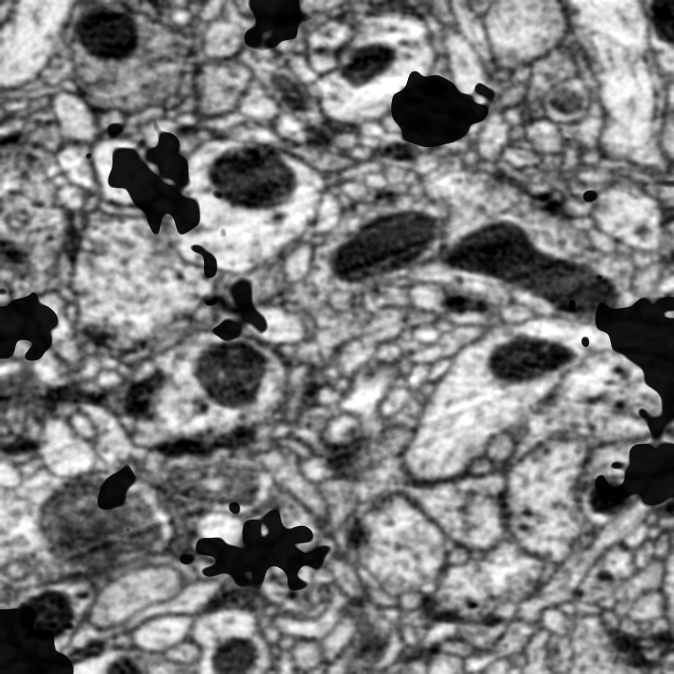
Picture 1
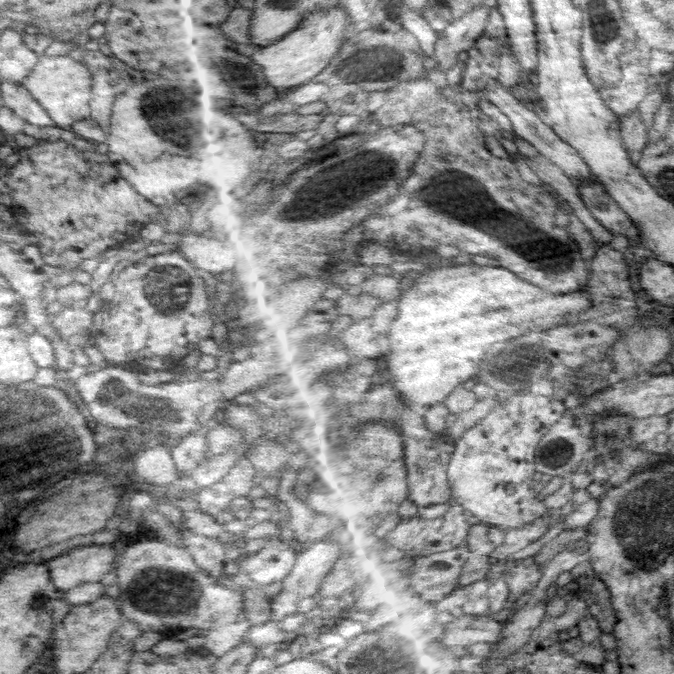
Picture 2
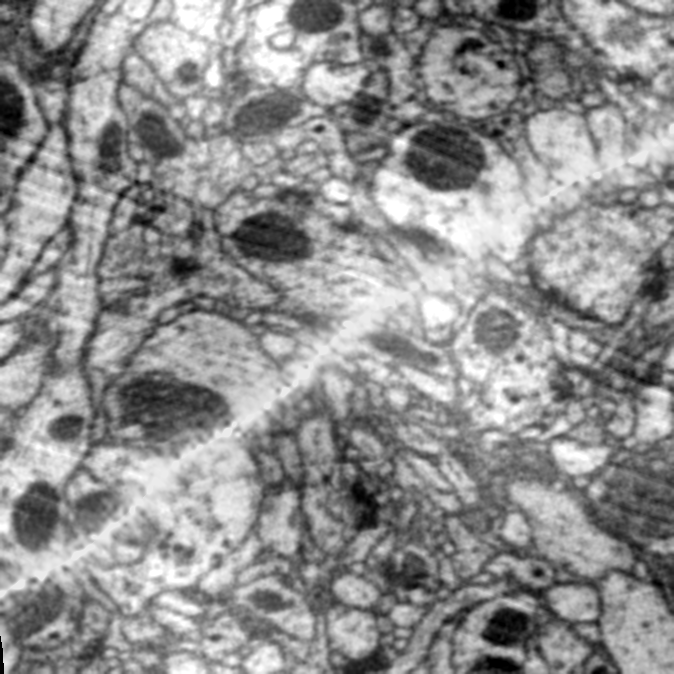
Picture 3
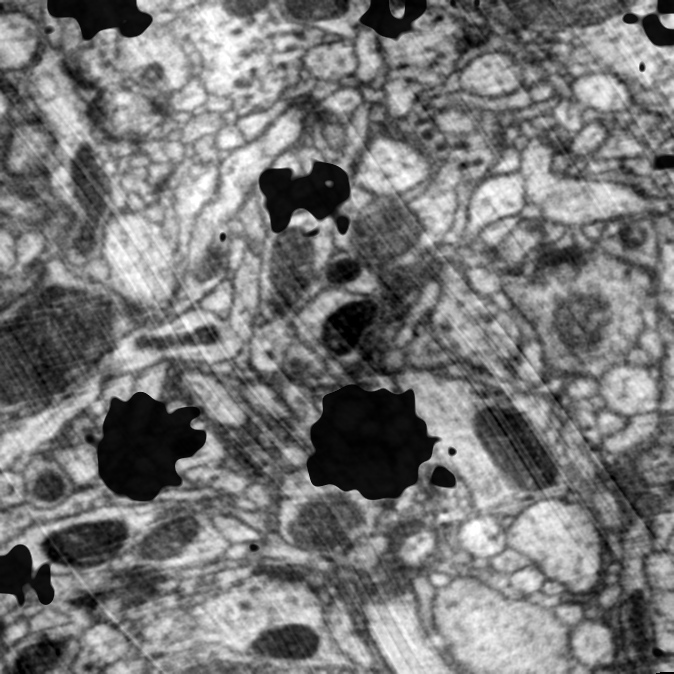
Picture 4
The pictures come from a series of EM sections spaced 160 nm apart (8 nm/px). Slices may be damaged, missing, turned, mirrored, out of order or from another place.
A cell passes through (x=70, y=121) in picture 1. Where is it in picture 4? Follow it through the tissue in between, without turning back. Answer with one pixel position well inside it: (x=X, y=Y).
(x=560, y=199)

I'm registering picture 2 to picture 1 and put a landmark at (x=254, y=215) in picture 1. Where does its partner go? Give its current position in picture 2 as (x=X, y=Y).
(x=186, y=150)

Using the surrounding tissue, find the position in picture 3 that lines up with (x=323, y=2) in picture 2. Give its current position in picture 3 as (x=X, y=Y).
(x=296, y=30)

